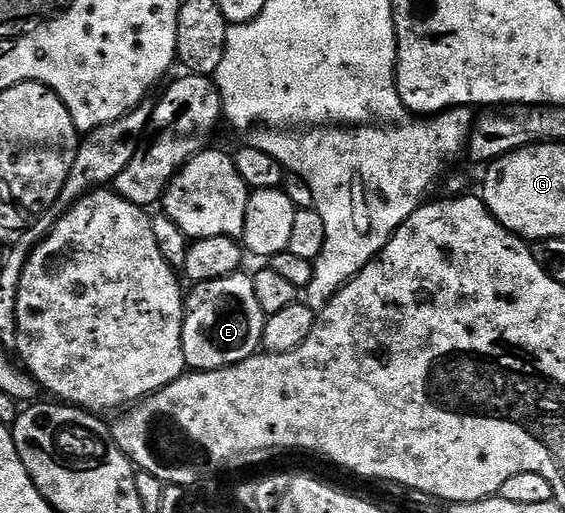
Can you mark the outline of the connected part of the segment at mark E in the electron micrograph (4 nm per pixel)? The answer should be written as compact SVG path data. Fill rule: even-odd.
M240 271L225 279L200 281L195 289L186 294L183 311L183 330L181 331L181 347L185 351L185 363L188 370L197 373L208 373L224 369L230 365L241 363L260 352L263 344L263 322L265 315L261 311L261 303L257 303L257 295L253 291L253 276L250 272Z

